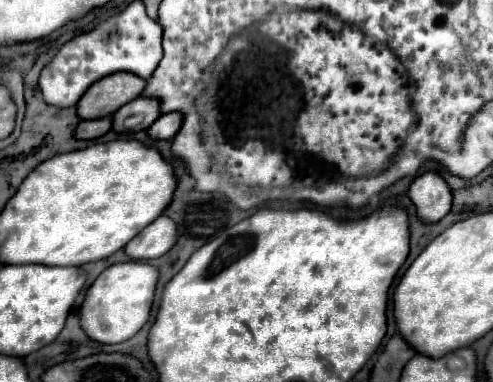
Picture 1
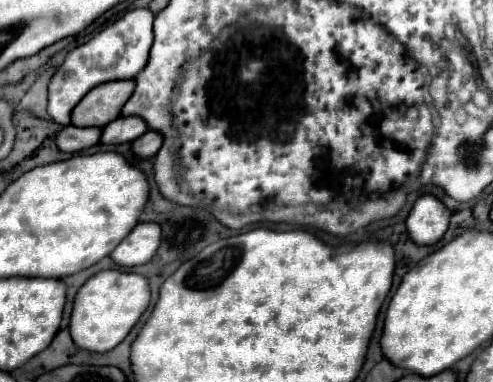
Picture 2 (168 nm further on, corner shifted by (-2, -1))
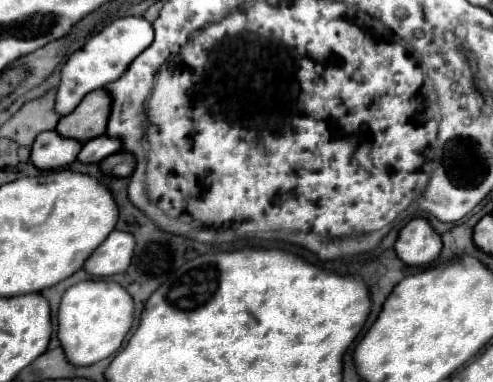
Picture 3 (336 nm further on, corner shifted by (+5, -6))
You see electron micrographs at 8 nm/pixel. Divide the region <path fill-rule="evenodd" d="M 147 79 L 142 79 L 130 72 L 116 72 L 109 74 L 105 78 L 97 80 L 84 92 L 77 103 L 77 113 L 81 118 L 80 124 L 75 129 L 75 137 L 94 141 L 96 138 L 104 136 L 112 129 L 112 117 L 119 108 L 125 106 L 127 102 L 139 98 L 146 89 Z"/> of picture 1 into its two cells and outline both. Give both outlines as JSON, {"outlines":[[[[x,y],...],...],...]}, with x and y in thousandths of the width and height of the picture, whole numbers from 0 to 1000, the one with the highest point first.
{"outlines":[[[[235,188],[197,209],[156,270],[164,314],[225,306],[258,267],[282,257],[296,233],[298,207],[264,188]]],[[[219,304],[191,314],[164,314],[156,338],[152,338],[152,359],[166,366],[191,369],[195,361],[199,364],[223,343],[227,327],[227,306]]]]}

